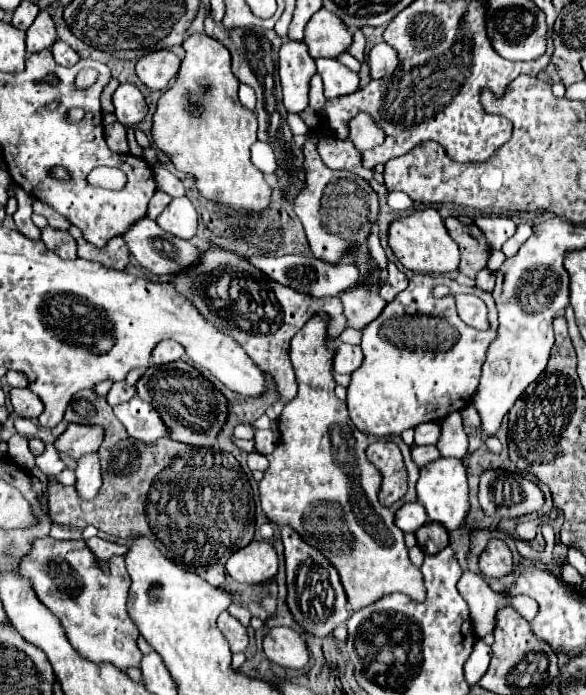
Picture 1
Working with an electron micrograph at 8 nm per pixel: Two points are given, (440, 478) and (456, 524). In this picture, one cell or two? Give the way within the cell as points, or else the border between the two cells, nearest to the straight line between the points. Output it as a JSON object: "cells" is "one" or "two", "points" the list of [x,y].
{"cells":"one","points":[[458,516]]}

